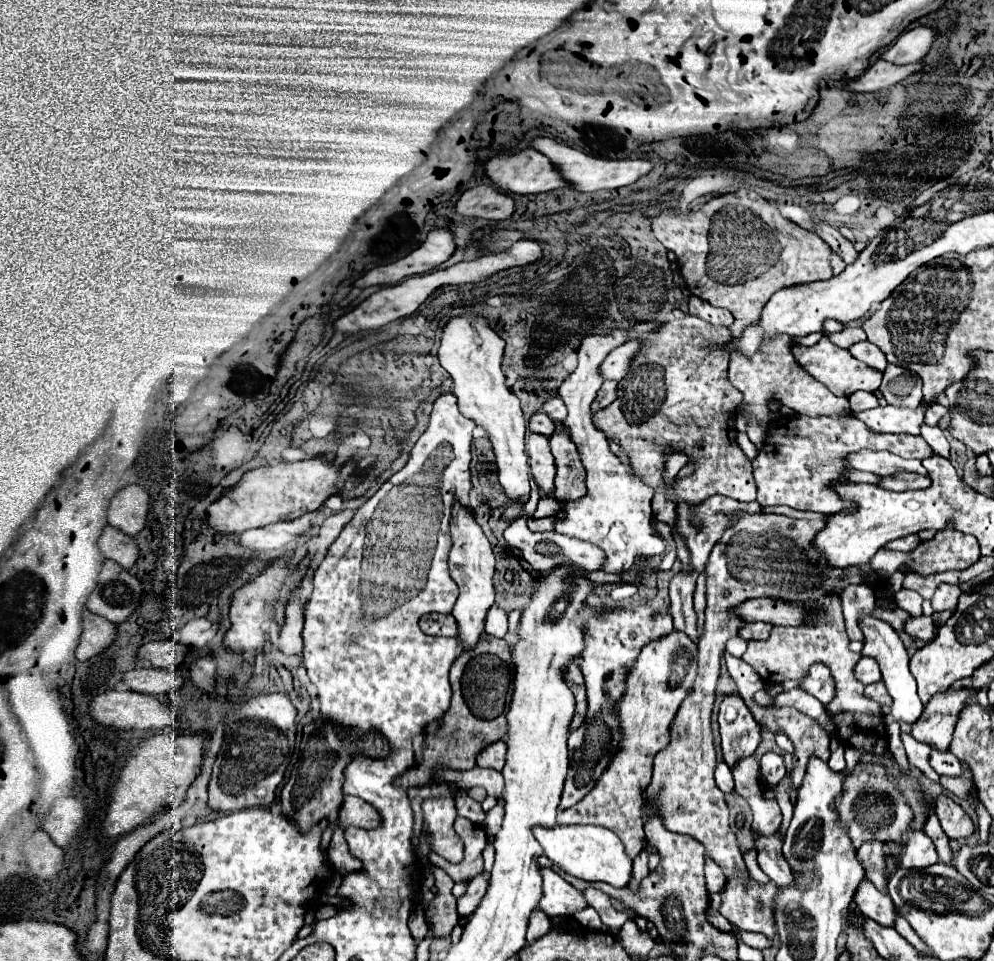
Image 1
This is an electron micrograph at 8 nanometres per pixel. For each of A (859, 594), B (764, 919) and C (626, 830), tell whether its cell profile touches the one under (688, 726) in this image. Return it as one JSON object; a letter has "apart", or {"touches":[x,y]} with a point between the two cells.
{"A":{"touches":[852,584]},"B":{"touches":[740,882]},"C":{"touches":[675,717]}}

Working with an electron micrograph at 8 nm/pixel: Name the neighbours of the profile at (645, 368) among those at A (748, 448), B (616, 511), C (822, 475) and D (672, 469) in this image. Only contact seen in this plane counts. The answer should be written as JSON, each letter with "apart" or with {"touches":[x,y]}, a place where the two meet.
{"A":{"touches":[740,448]},"B":{"touches":[638,477]},"C":{"touches":[755,480]},"D":{"touches":[664,475]}}

